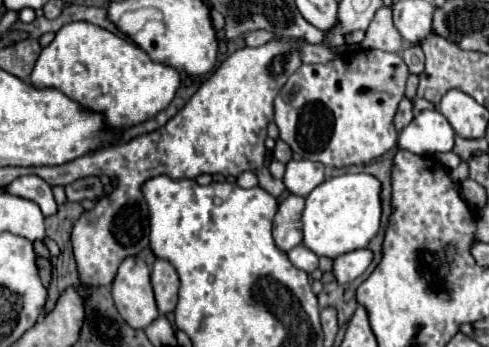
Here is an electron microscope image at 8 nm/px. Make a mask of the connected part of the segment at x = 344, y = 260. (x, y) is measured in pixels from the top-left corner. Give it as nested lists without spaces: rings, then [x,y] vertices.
[[[361,248],[359,252],[347,252],[339,256],[339,260],[335,260],[333,274],[339,284],[353,282],[357,276],[361,276],[367,270],[371,260],[373,260],[373,252],[369,248]]]

